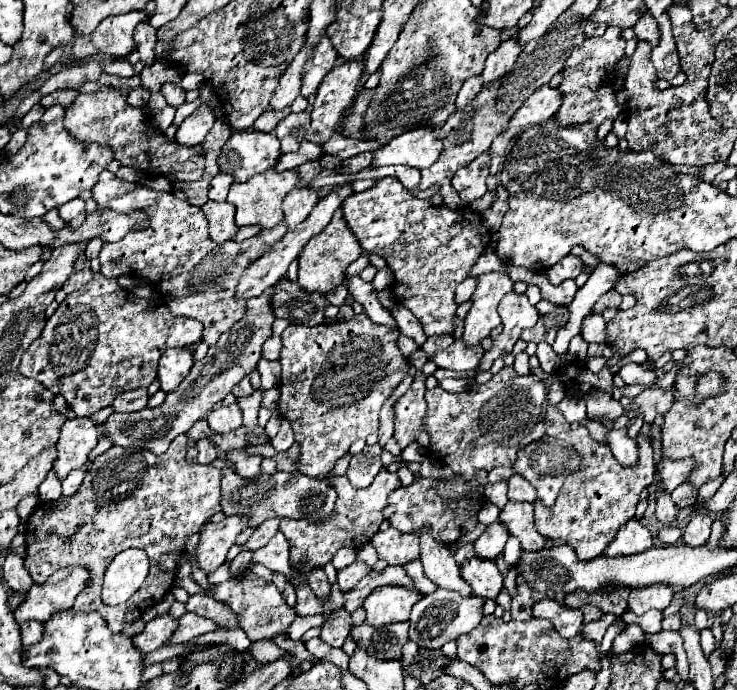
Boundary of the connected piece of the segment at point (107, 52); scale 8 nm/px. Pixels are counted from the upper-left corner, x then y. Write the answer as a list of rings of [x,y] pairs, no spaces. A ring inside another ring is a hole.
[[[129,12],[123,16],[105,18],[95,32],[75,38],[73,56],[77,62],[95,56],[115,56],[125,58],[135,50],[133,34],[139,22],[145,22],[145,12]]]

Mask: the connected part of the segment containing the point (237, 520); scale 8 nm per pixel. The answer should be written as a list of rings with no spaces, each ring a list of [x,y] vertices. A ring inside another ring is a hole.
[[[229,516],[221,520],[219,524],[207,524],[201,532],[201,540],[195,550],[197,566],[209,574],[215,572],[229,552],[229,548],[235,544],[235,538],[247,528],[245,516]]]

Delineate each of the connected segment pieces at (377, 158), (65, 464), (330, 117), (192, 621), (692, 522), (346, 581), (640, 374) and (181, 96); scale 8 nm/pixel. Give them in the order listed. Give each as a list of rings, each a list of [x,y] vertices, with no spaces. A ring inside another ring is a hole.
[[[415,128],[401,136],[395,136],[387,146],[373,152],[371,168],[403,164],[409,168],[429,168],[441,154],[443,144],[435,138],[433,128]]]
[[[91,418],[67,420],[59,436],[59,456],[53,464],[53,472],[59,480],[65,480],[71,470],[85,468],[91,450],[97,446],[101,430],[91,422]]]
[[[351,60],[337,68],[333,68],[323,84],[319,84],[319,92],[311,112],[311,126],[307,128],[307,140],[325,144],[333,132],[335,124],[341,118],[343,110],[349,106],[355,86],[363,74],[365,62]]]
[[[185,612],[181,618],[179,618],[179,628],[175,632],[175,636],[171,638],[171,644],[181,644],[181,642],[189,642],[193,640],[195,636],[199,634],[205,634],[205,632],[215,632],[217,626],[213,620],[209,618],[203,618],[203,616],[197,616],[193,612]]]
[[[693,512],[689,518],[689,524],[683,530],[683,542],[687,546],[703,546],[711,534],[713,520],[705,512]]]
[[[355,560],[352,564],[338,571],[337,584],[339,589],[345,593],[351,590],[362,578],[372,570],[364,562]]]
[[[651,360],[647,364],[633,364],[633,362],[623,364],[621,370],[619,370],[619,376],[623,378],[623,382],[627,386],[631,386],[631,384],[651,384],[657,378],[655,372],[651,370],[651,364],[653,364]]]
[[[163,84],[161,94],[167,98],[167,102],[173,108],[179,108],[185,102],[185,90],[179,84]]]

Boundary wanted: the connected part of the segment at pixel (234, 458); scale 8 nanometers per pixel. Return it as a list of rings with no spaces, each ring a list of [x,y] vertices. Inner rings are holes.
[[[229,450],[227,460],[231,462],[235,474],[239,474],[241,478],[253,478],[259,474],[259,464],[263,458],[253,454],[245,456],[245,450]]]

